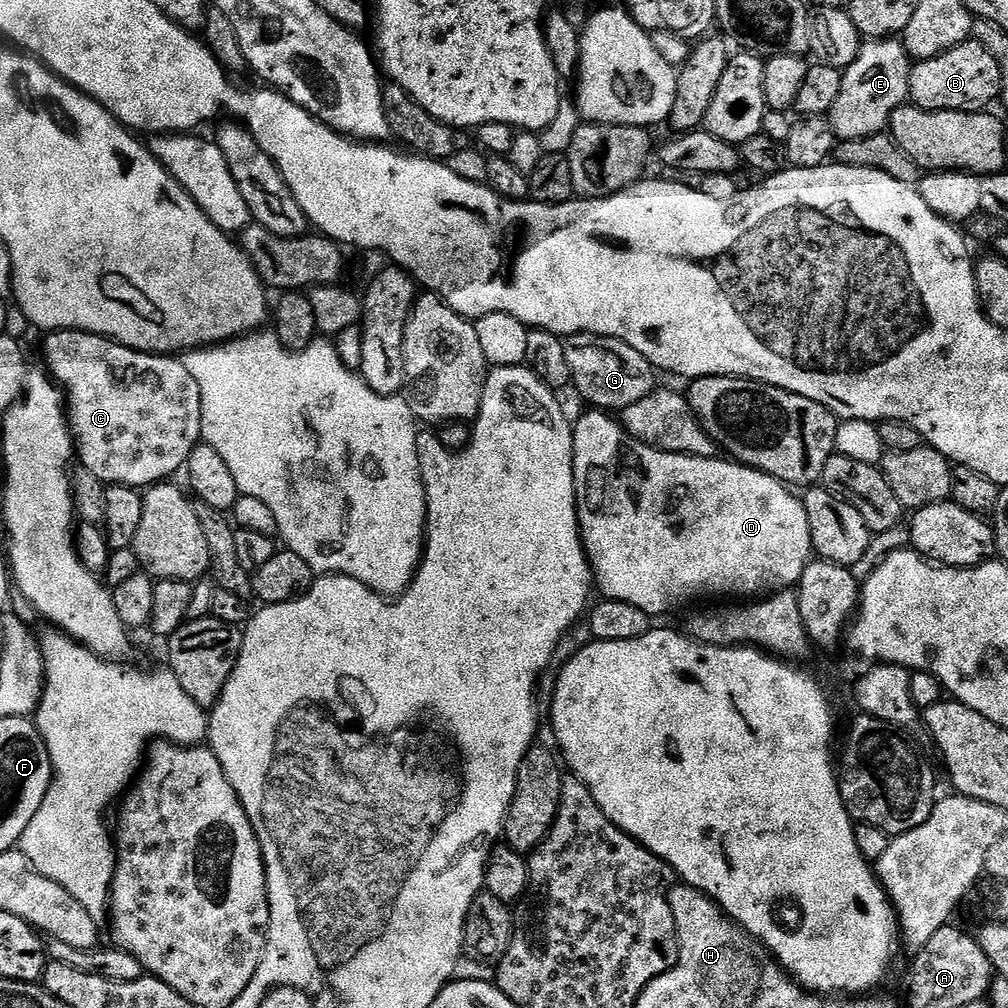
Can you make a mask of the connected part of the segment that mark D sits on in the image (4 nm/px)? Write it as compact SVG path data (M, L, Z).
M588 410L580 421L575 421L572 429L572 441L574 442L574 482L576 483L576 513L580 519L580 538L584 542L584 550L588 553L588 563L592 566L592 575L594 584L597 589L604 591L603 595L609 600L621 600L622 602L630 602L634 606L638 606L638 610L646 610L646 614L653 618L659 618L663 612L668 612L671 608L680 608L683 604L688 604L691 600L696 600L699 596L728 596L724 598L740 598L736 596L748 596L744 598L760 598L765 594L773 592L782 592L792 590L797 587L802 578L802 574L806 570L806 566L813 559L814 549L812 546L812 535L810 534L810 522L806 518L806 510L804 509L804 501L799 495L795 496L795 491L789 490L780 481L772 476L767 476L765 472L760 472L756 468L745 468L739 462L733 462L731 459L709 458L707 456L683 456L680 452L659 452L656 448L651 448L648 444L643 444L640 440L636 440L625 429L623 423L619 419L611 420L609 413L604 410Z

